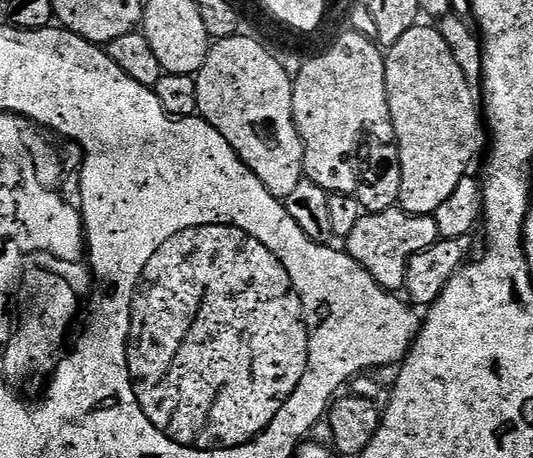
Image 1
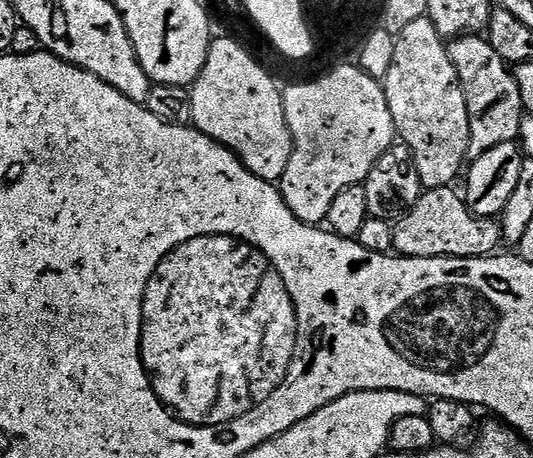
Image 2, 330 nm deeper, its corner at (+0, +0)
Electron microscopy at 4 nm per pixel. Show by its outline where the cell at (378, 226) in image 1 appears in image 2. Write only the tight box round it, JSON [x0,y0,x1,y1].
[392,186,502,258]

